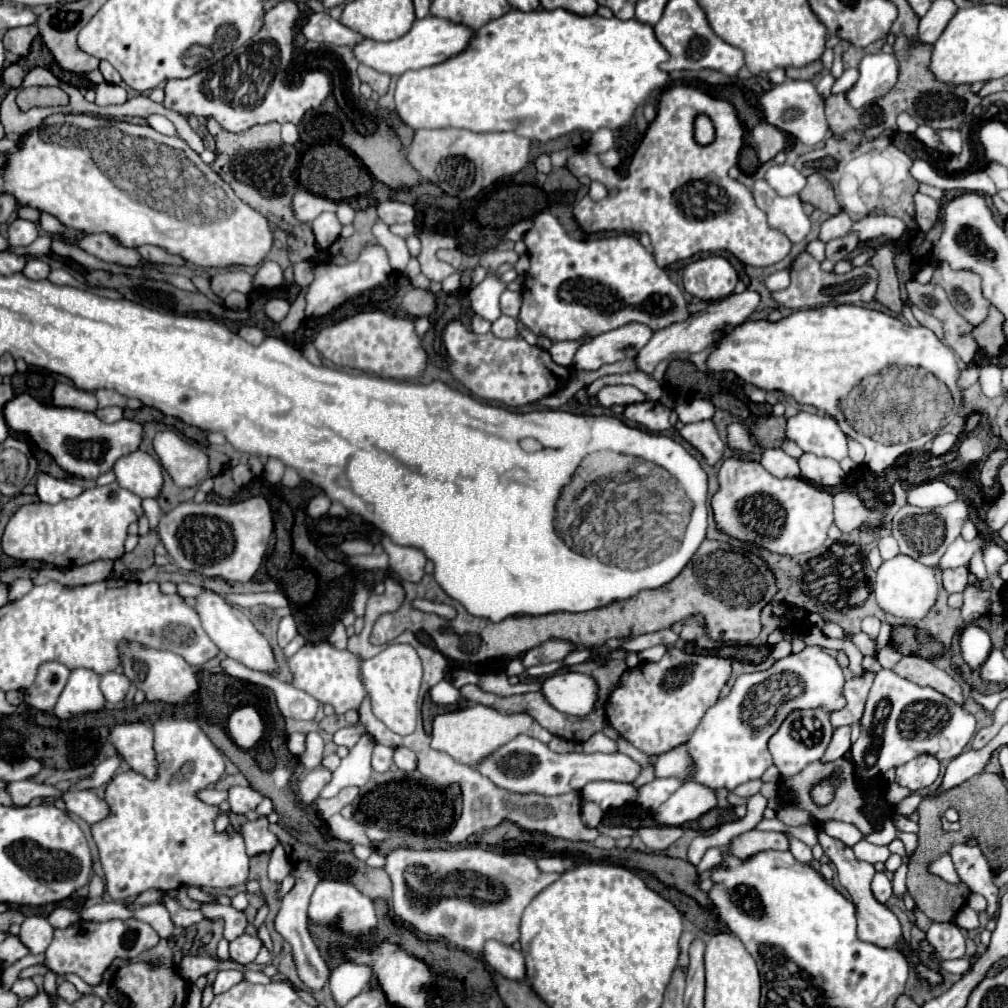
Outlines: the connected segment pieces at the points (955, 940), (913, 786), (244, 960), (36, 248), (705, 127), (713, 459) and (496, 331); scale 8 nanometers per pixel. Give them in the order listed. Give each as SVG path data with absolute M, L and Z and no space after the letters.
M954 922L932 923L926 932L926 938L936 950L936 956L934 956L936 962L950 960L950 958L964 958L966 934Z
M922 754L896 768L896 784L912 792L920 792L928 788L938 778L938 774L940 774L940 762L930 754Z
M242 934L234 942L230 942L230 958L240 964L250 964L258 956L260 948L262 948L262 942L258 936Z
M40 236L34 244L30 244L28 248L8 248L10 252L16 252L16 254L32 254L32 256L36 256L36 258L40 258L40 256L44 256L44 254L48 254L50 252L50 236Z
M700 114L696 118L696 124L694 124L694 130L696 130L696 138L698 138L698 144L710 144L714 140L714 126L710 122L708 116Z
M704 420L704 422L694 422L694 424L686 424L680 430L680 436L690 442L704 458L710 466L714 466L718 460L722 460L726 444L720 440L714 422Z
M500 316L494 324L492 324L492 334L496 338L516 338L518 336L518 324L514 318L510 316Z

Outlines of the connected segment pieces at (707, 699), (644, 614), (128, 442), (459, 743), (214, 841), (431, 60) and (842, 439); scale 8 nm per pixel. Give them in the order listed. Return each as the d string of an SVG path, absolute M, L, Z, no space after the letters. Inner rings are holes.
M670 648L660 662L644 662L624 670L604 706L608 724L638 750L656 756L664 754L690 740L706 710L716 704L730 674L730 658L688 654L680 648Z
M704 540L702 546L696 550L692 560L686 564L686 568L668 584L654 588L654 590L640 590L636 596L620 602L612 602L602 608L594 608L588 612L554 612L544 616L508 616L502 622L490 622L486 618L476 618L468 614L468 610L452 600L432 576L424 576L418 584L402 582L402 588L406 592L406 598L402 606L392 612L380 616L380 620L374 626L372 644L388 644L396 640L404 630L410 632L426 632L434 638L436 648L454 664L478 664L488 658L500 658L510 656L516 658L522 652L550 640L550 638L562 638L576 644L578 650L586 646L604 644L608 638L620 638L620 636L638 636L646 632L656 632L662 628L670 628L674 622L690 618L694 612L702 612L706 618L706 632L712 640L720 642L740 642L750 644L760 634L760 610L766 606L774 592L774 576L766 568L766 564L752 552L740 550L736 552L726 542L718 540ZM414 598L426 598L450 604L458 610L458 616L454 620L442 620L436 614L424 614L418 610L412 610L410 602Z
M18 394L4 408L6 424L16 432L26 432L40 450L48 452L60 468L78 478L98 478L100 474L112 470L118 456L130 454L138 448L142 440L142 426L134 420L120 420L106 424L98 420L92 412L82 412L76 408L56 408L44 406L30 394Z
M470 704L466 708L454 710L454 712L438 714L434 718L432 728L434 728L432 748L450 754L454 760L458 760L460 764L466 764L466 766L478 764L478 760L482 760L484 756L494 752L494 748L506 744L508 740L512 740L518 734L534 736L534 738L542 740L544 744L548 744L550 738L552 738L552 734L546 732L546 728L542 728L528 714L522 714L522 712L520 714L502 714L502 712L498 712L494 708L488 708L488 706L482 706L482 704Z
M158 720L154 726L154 752L158 772L156 778L146 778L134 770L116 774L108 786L104 800L110 814L100 822L92 824L92 838L100 850L100 862L106 876L106 892L116 902L136 900L146 890L170 892L178 886L198 886L198 888L230 888L238 886L248 876L248 854L244 838L238 832L216 832L216 818L220 814L218 806L210 806L198 798L198 792L206 784L214 784L224 774L224 756L202 732L198 722L192 720Z
M426 16L422 20L416 20L412 30L398 40L376 42L376 40L366 38L366 40L354 44L352 52L360 64L366 64L366 66L370 66L378 72L390 74L390 76L400 76L406 70L418 70L424 66L434 66L434 64L440 64L442 60L462 52L472 36L474 36L474 30L470 30L462 24L454 24L450 20L436 18L436 16Z
M800 412L792 418L788 418L788 426L786 426L786 438L796 442L804 452L812 452L816 456L826 456L826 458L834 458L834 460L842 460L848 454L848 446L846 446L846 434L838 428L836 420L828 414L820 414L820 412Z

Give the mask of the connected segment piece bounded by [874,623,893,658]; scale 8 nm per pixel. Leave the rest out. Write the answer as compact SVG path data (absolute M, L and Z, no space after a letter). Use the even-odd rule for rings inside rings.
M882 623L879 635L877 637L877 648L876 648L876 654L874 654L874 658L878 658L878 652L884 648L889 643L889 639L891 638L891 631L892 626L888 623ZM884 640L884 642L882 642Z

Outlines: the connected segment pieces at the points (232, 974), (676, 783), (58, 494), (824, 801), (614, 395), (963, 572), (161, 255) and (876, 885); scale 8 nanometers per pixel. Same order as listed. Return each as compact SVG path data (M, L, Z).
M224 970L224 972L216 974L212 990L214 990L214 994L222 994L222 992L230 990L232 986L236 986L238 982L242 982L242 974L238 970Z
M656 778L650 784L644 784L640 788L640 796L638 796L638 804L644 810L656 810L662 802L666 802L680 786L684 784L684 780L678 778Z
M38 474L38 482L36 482L36 494L42 502L48 504L56 504L64 498L74 498L82 492L84 488L80 484L74 482L66 482L66 480L58 480L50 474Z
M832 772L828 778L822 778L820 782L816 782L810 790L810 796L812 796L814 804L820 806L820 808L828 806L834 800L834 794L836 794L840 782L842 782L842 778L838 776L838 772Z
M606 386L596 394L596 402L600 406L614 406L614 404L634 404L642 402L644 394L634 386Z
M960 566L960 568L948 568L942 572L942 582L948 594L954 592L962 592L964 586L968 584L968 568Z
M140 246L138 250L140 250L140 254L142 254L146 260L150 260L150 262L154 262L154 264L178 264L178 266L184 264L182 258L168 254L168 252L164 252L162 248L158 248L158 246Z
M876 872L874 874L872 892L874 892L876 900L882 902L882 904L886 904L890 900L890 896L892 896L892 884L890 884L890 880L888 880L888 876L884 872Z

